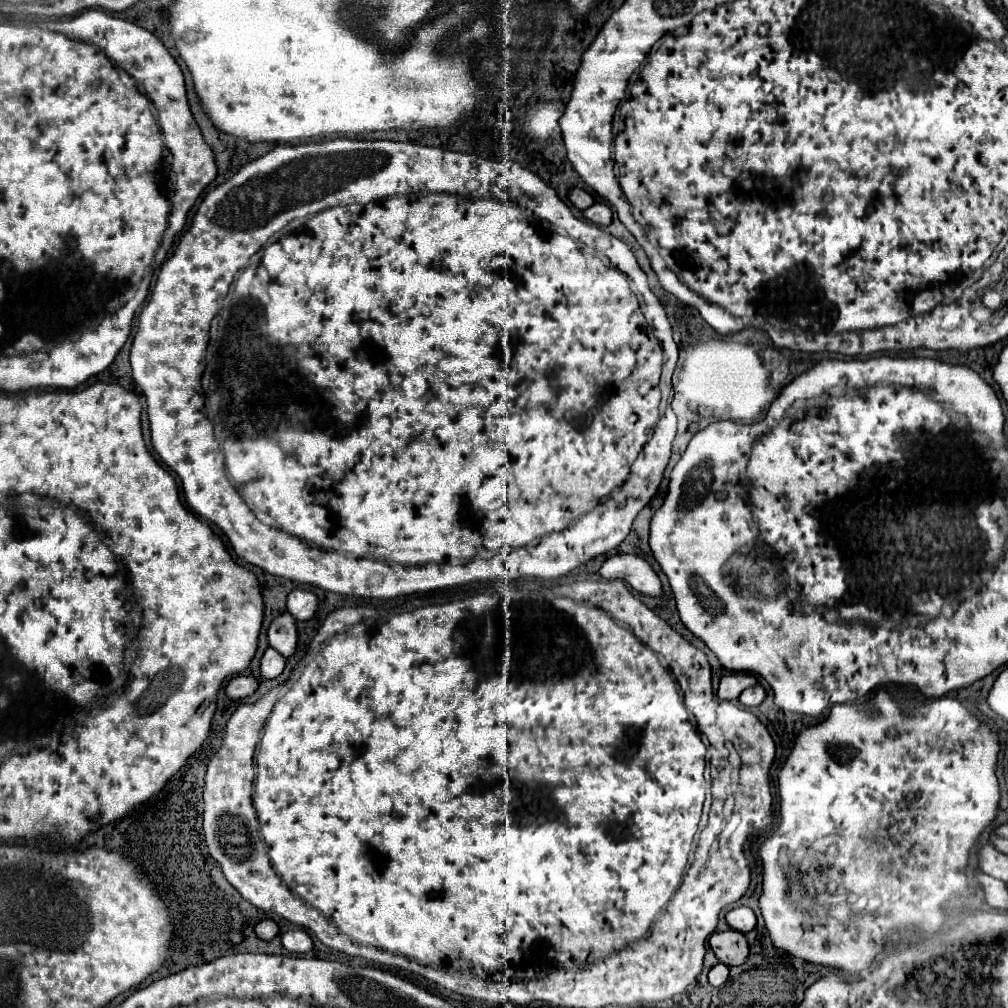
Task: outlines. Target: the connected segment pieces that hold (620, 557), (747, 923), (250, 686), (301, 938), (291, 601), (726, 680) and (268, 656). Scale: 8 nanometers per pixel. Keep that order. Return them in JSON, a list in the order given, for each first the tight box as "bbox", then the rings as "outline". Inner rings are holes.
[{"bbox":[600,554,662,596],"outline":[[[614,554],[610,556],[602,568],[600,576],[608,580],[626,580],[634,590],[646,594],[646,596],[660,596],[662,594],[662,584],[652,566],[634,556],[634,554]]]},{"bbox":[726,906,756,932],"outline":[[[738,906],[738,908],[732,908],[728,914],[726,914],[726,922],[730,928],[738,930],[738,932],[752,932],[754,926],[756,926],[756,916],[750,908],[746,906]]]},{"bbox":[224,676,258,700],"outline":[[[236,676],[226,684],[224,692],[230,700],[242,700],[242,698],[252,696],[256,688],[258,688],[258,682],[254,676]]]},{"bbox":[282,930,312,954],"outline":[[[288,930],[282,934],[282,944],[292,954],[302,954],[312,948],[312,938],[306,930]]]},{"bbox":[286,590,318,620],"outline":[[[292,590],[288,594],[286,606],[294,620],[310,620],[318,608],[318,598],[310,590]]]},{"bbox":[716,674,756,700],"outline":[[[724,674],[720,678],[720,683],[716,695],[719,700],[738,700],[738,696],[742,694],[742,690],[750,688],[756,684],[756,676],[754,674]]]},{"bbox":[260,648,284,680],"outline":[[[268,648],[260,660],[260,674],[266,680],[280,676],[284,670],[284,656],[280,656],[274,648]]]}]

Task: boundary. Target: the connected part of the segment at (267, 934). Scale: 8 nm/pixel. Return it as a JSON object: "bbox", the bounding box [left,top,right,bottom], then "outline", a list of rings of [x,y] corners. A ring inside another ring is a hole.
{"bbox":[256,920,278,940],"outline":[[[260,920],[256,924],[256,934],[262,940],[272,940],[278,934],[278,924],[274,920]]]}

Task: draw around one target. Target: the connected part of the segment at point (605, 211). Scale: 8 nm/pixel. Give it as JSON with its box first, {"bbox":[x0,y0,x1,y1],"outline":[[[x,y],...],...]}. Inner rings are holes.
{"bbox":[584,202,612,226],"outline":[[[596,202],[584,212],[584,218],[594,222],[594,224],[598,224],[598,226],[608,226],[612,222],[612,210],[610,210],[608,204]]]}

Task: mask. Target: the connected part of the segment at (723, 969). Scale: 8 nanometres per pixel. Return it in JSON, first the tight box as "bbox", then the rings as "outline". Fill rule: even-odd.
{"bbox":[708,964,728,986],"outline":[[[716,964],[710,974],[708,974],[708,980],[712,986],[722,986],[726,980],[728,980],[728,966],[726,964]]]}

